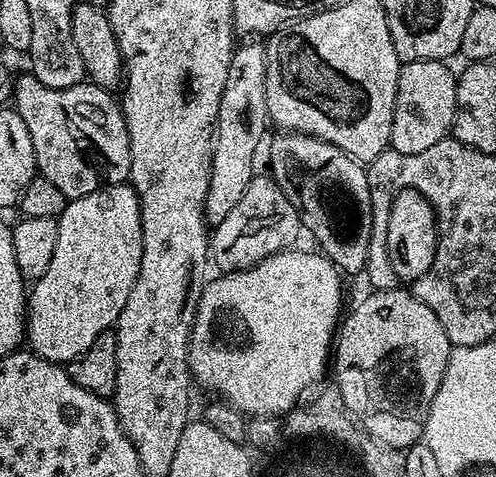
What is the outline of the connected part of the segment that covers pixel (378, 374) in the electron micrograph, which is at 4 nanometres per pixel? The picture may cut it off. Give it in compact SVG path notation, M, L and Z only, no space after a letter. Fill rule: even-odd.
M407 288L378 289L369 294L349 313L347 310L343 314L338 326L338 336L334 341L334 385L360 428L365 429L374 441L407 451L423 438L428 412L434 403L434 395L438 395L454 346L446 331L442 331L438 315L434 315L434 311L430 311L430 307Z

